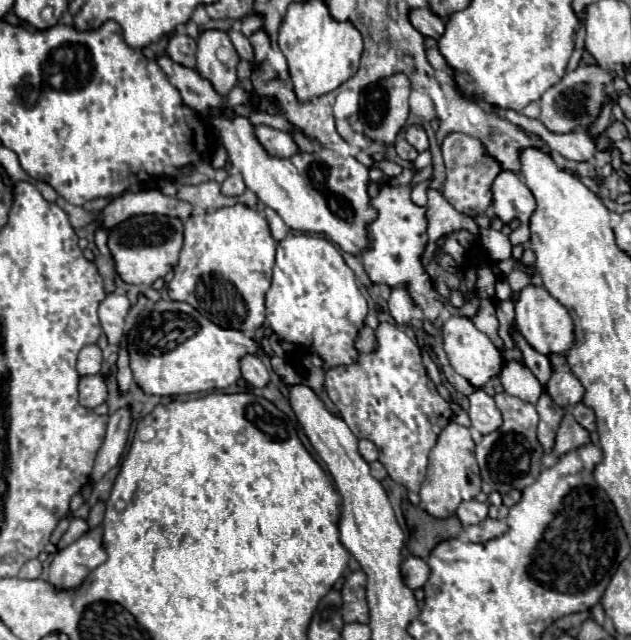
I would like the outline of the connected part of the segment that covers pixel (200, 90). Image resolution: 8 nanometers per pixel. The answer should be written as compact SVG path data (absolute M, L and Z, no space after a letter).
M159 56L157 64L169 76L171 84L181 92L183 102L197 114L207 116L229 154L231 166L243 174L245 186L255 192L265 206L273 208L291 230L325 234L345 252L357 256L361 254L361 250L367 246L365 226L375 218L375 208L371 206L371 198L367 194L369 170L361 162L357 162L353 156L343 158L329 148L315 148L313 154L301 152L291 156L291 160L271 156L257 140L249 118L235 116L233 108L227 106L227 98L221 96L195 68L181 66L169 56Z

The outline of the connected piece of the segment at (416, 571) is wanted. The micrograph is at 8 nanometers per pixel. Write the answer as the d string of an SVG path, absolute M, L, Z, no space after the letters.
M407 556L403 560L403 564L401 564L401 572L403 572L405 584L411 590L421 588L427 582L427 578L429 578L429 566L427 566L427 562L417 558L417 556Z

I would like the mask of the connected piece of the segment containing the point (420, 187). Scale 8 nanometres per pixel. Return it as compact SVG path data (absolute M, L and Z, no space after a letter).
M431 178L413 186L411 200L413 200L415 204L419 204L419 206L425 206L425 204L427 204L427 188L429 188L430 181Z

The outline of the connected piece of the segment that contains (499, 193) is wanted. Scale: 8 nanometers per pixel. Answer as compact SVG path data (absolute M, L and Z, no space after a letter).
M501 170L491 184L491 192L493 212L505 224L509 224L513 218L519 218L521 222L529 220L535 208L535 200L529 188L525 188L525 182L519 174L511 170Z

